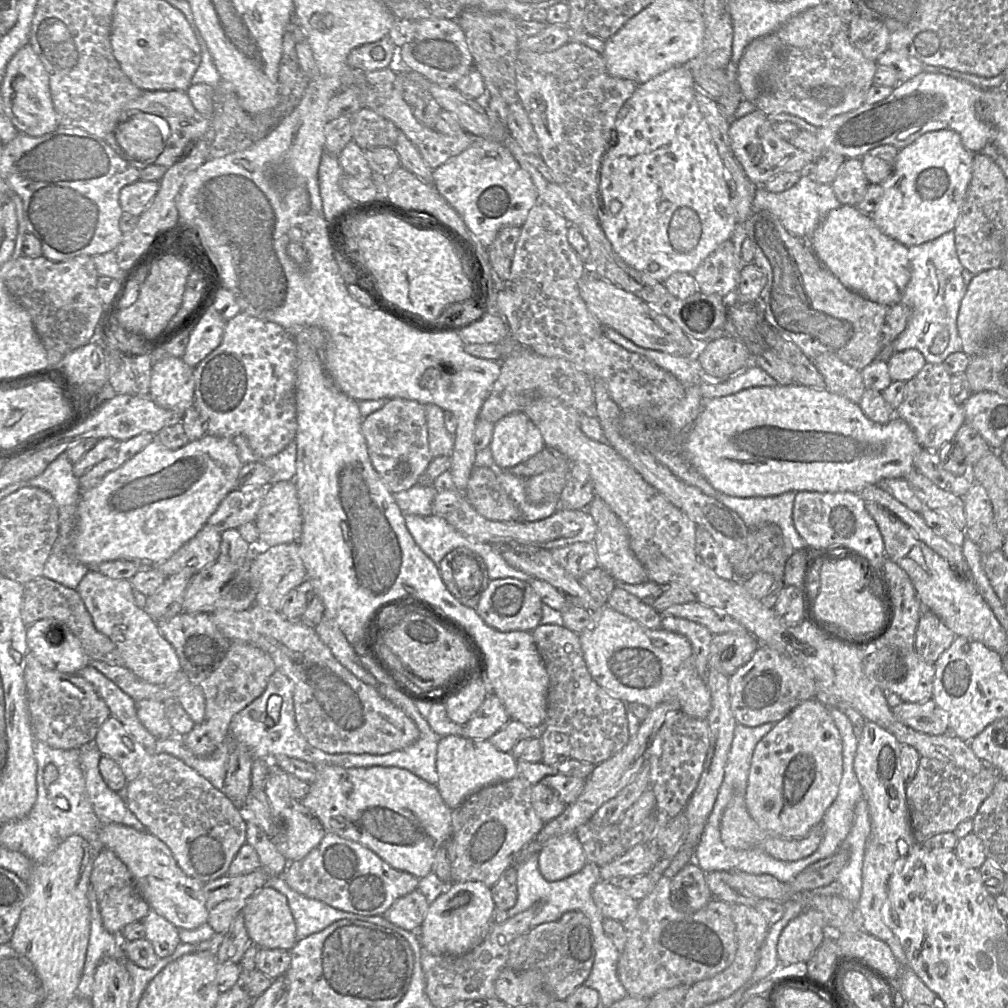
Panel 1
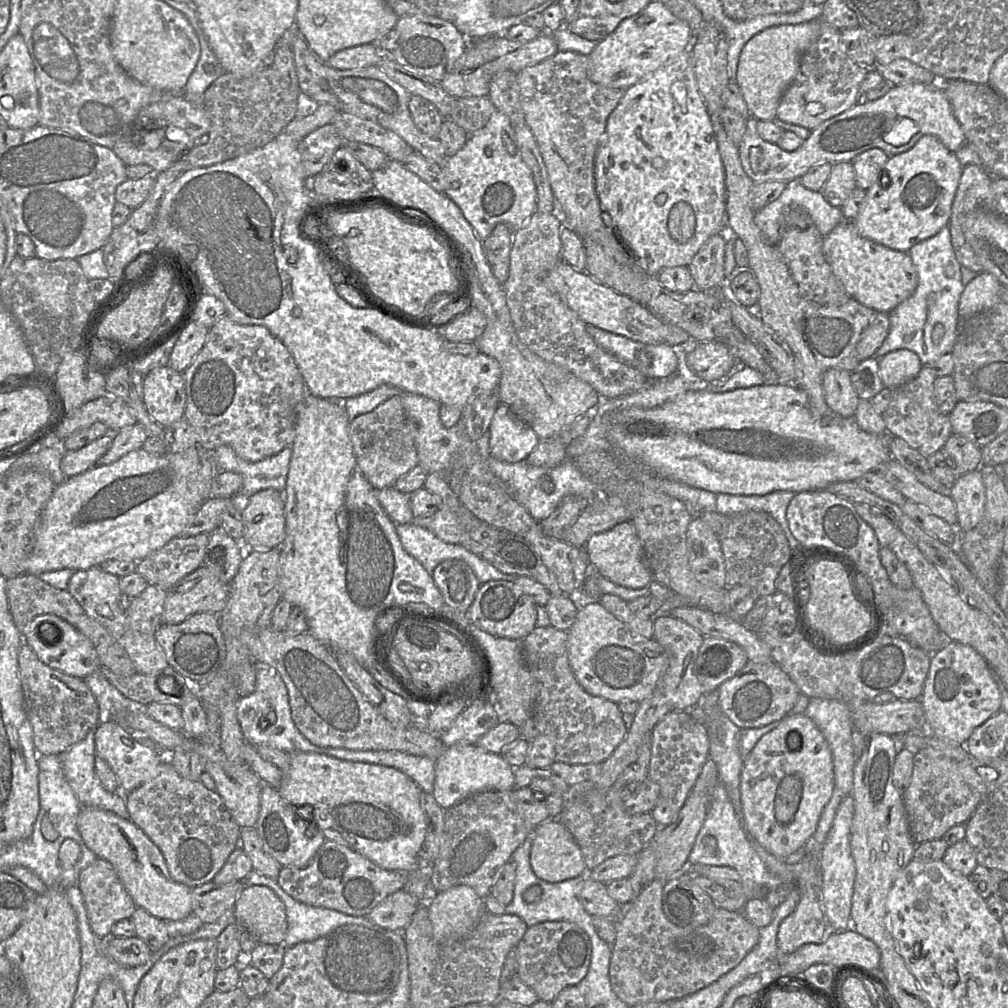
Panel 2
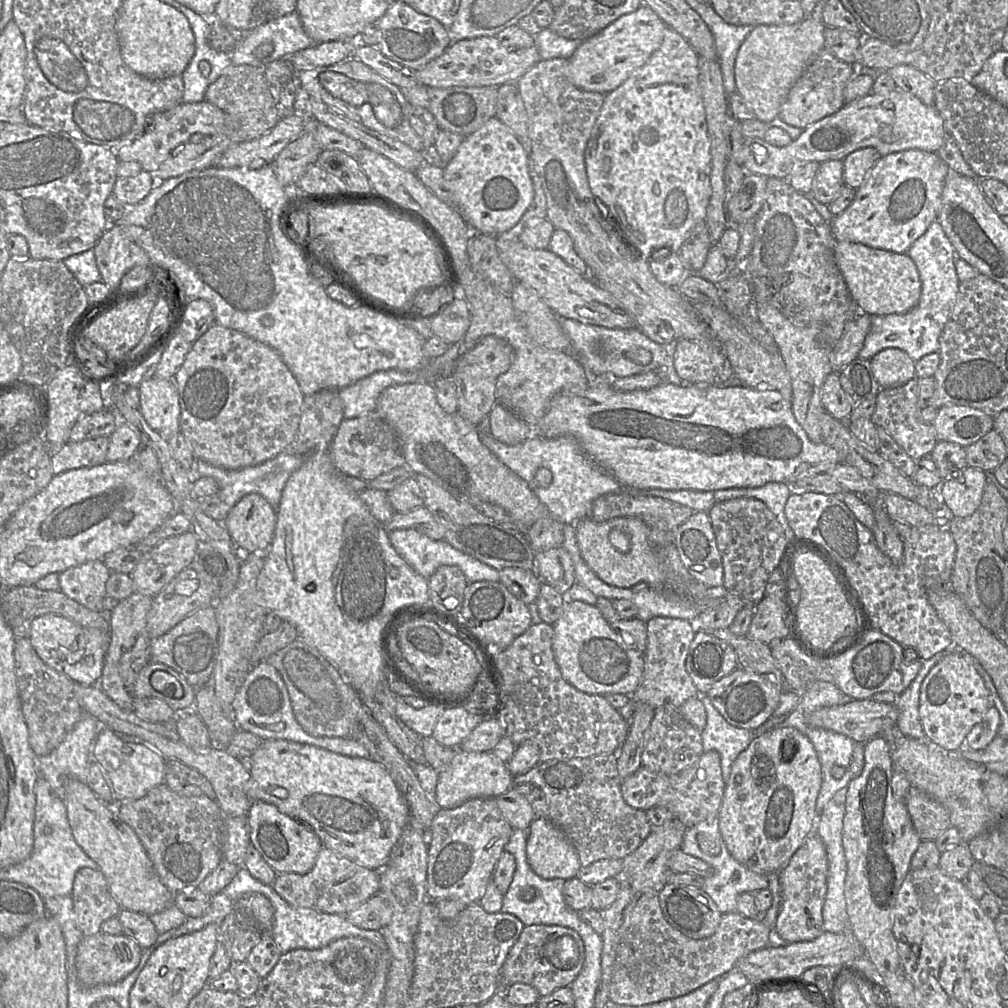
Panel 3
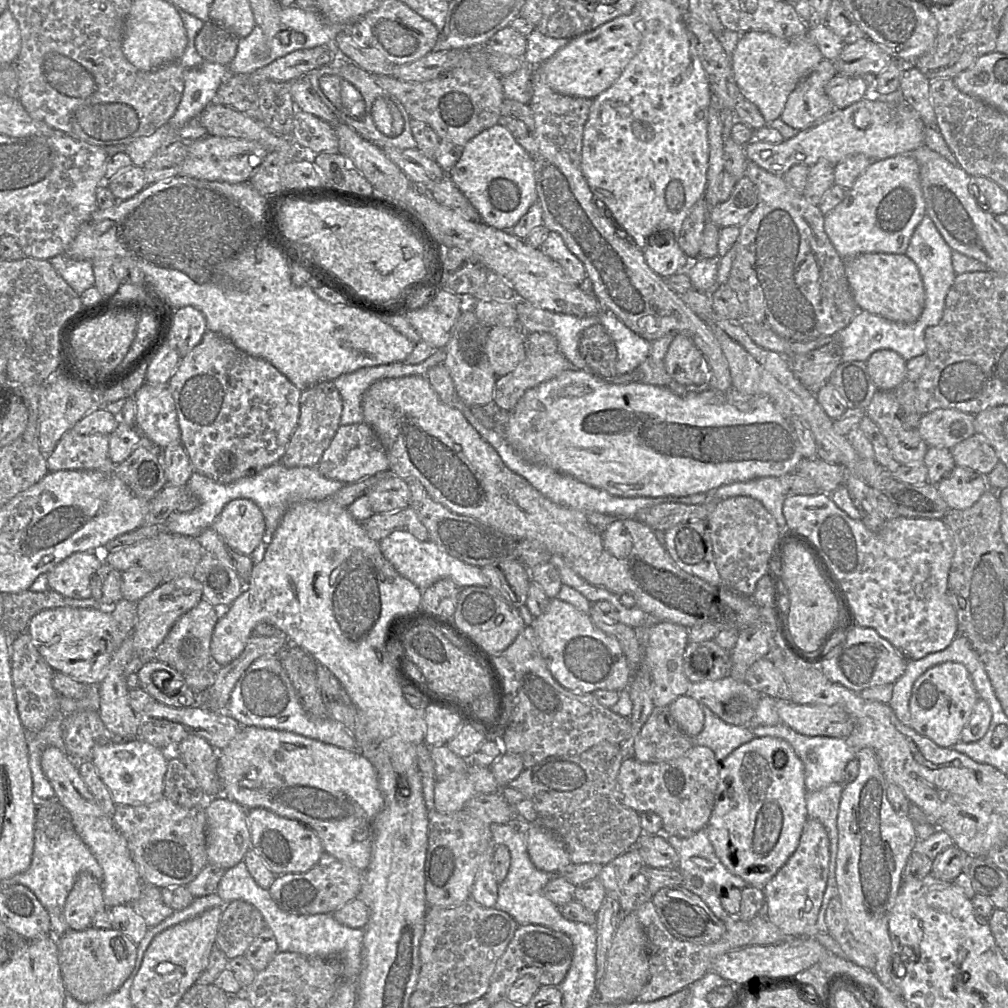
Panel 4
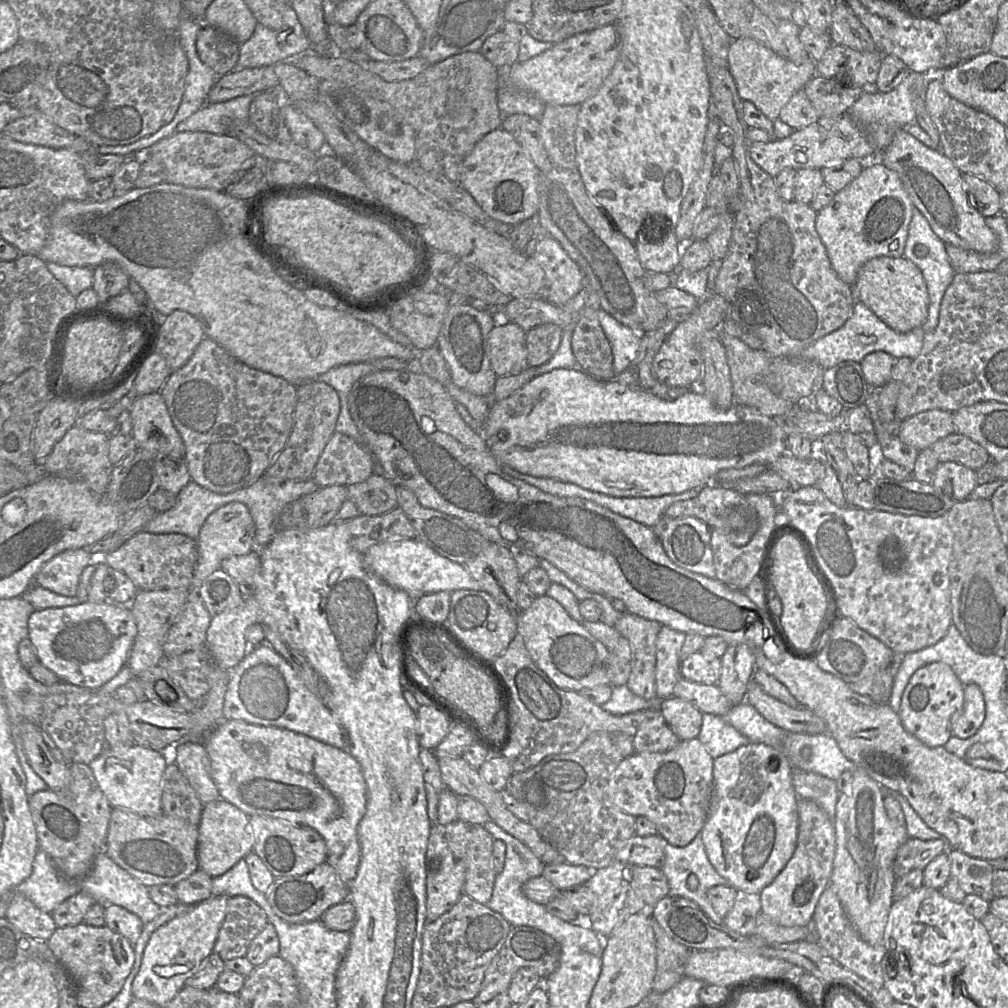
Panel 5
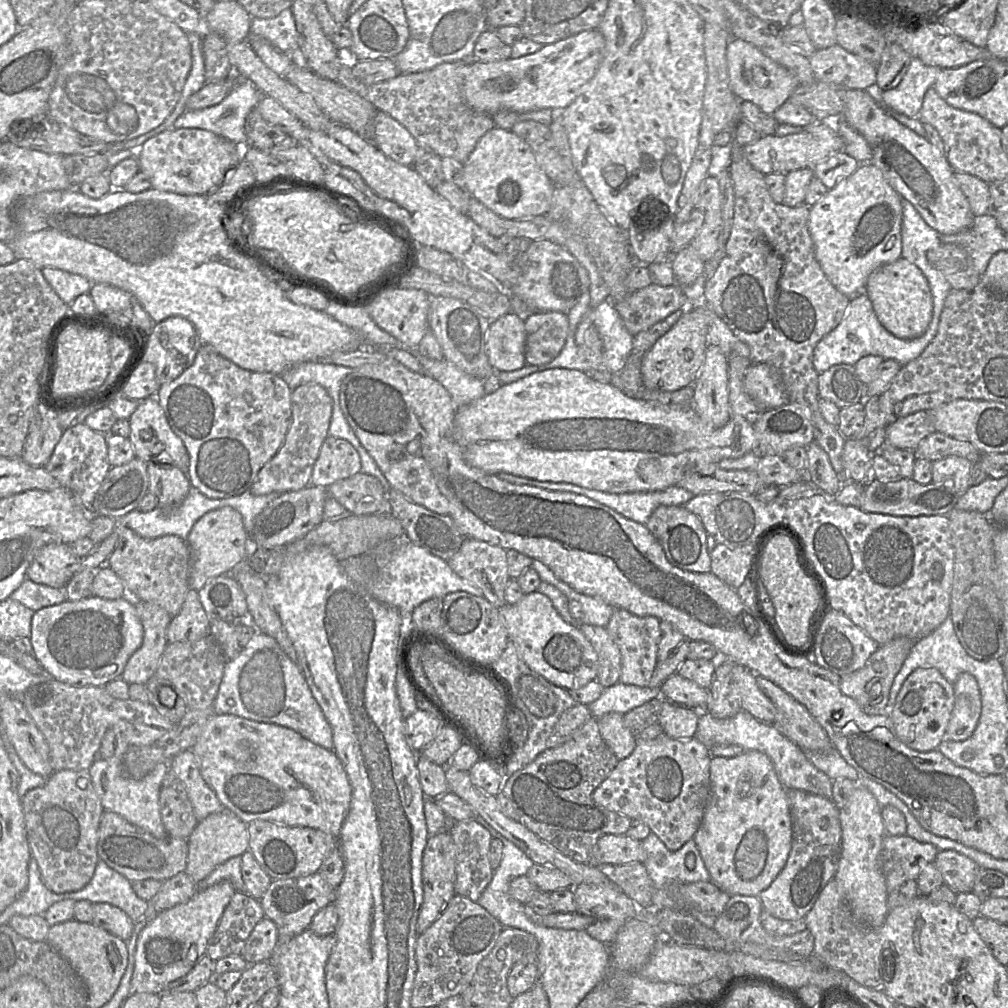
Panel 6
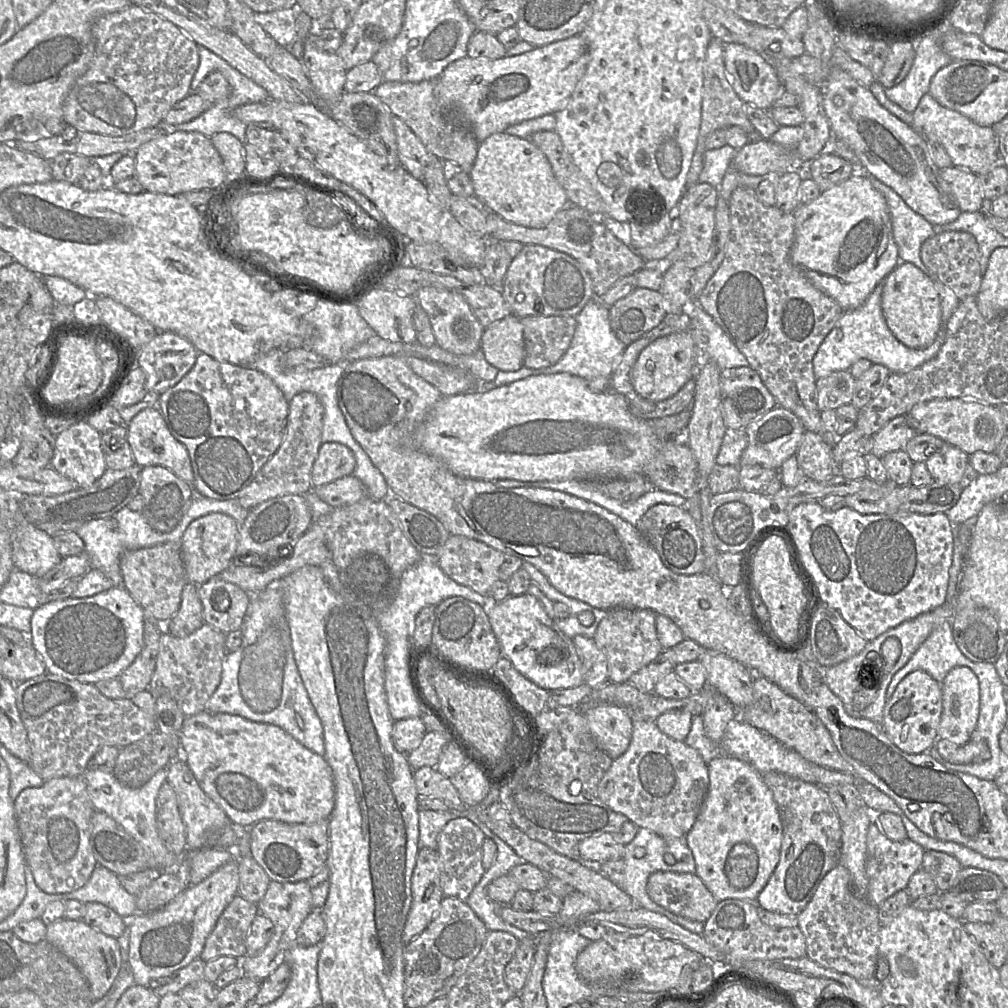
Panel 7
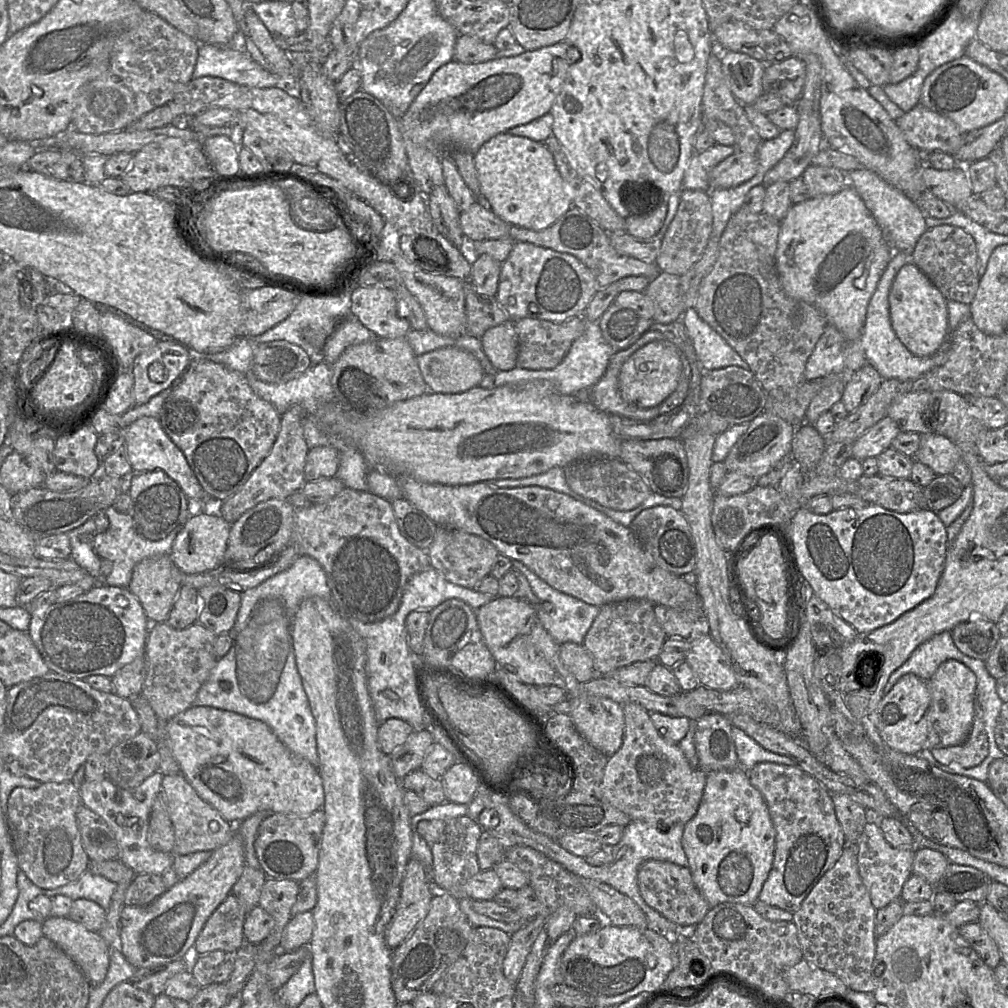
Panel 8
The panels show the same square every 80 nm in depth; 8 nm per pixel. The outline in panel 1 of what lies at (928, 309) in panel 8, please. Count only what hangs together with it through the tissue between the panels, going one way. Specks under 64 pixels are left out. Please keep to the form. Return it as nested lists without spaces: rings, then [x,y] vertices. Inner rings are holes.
[[[841,205],[831,210],[812,233],[810,247],[846,288],[885,306],[900,302],[911,277],[908,247],[885,235],[871,216],[856,206]]]

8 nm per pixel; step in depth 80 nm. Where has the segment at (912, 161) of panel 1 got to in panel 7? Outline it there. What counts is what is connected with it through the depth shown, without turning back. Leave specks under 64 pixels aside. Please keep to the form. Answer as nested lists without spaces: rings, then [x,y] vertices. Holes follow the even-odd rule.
[[[853,175],[842,183],[824,190],[821,194],[809,203],[801,203],[793,212],[795,218],[794,239],[790,250],[792,263],[799,268],[810,283],[818,290],[822,291],[834,299],[844,311],[853,310],[860,307],[876,285],[899,264],[898,247],[893,238],[892,223],[888,205],[883,195],[871,184],[868,176]]]

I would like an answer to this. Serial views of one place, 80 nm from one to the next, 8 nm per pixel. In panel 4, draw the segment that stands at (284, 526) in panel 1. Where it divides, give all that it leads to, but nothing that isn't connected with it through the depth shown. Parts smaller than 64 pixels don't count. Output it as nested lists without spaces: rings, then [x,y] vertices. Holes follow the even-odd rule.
[[[249,499],[228,503],[211,527],[231,548],[244,555],[253,554],[266,541],[263,514]]]

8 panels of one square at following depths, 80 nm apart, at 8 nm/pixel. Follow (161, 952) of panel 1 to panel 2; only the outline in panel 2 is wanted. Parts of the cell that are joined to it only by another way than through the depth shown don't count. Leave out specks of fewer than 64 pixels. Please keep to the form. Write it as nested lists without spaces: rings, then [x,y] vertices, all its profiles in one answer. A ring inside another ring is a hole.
[[[136,908],[129,920],[133,923],[137,938],[143,940],[151,952],[158,951],[171,937],[165,921],[142,908]]]

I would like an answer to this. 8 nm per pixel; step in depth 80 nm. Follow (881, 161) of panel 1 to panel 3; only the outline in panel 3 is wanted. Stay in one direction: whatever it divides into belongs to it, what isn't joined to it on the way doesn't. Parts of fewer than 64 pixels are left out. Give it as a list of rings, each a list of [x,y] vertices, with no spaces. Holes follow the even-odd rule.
[[[873,147],[861,148],[850,153],[842,160],[845,185],[857,189],[880,158],[880,153]]]

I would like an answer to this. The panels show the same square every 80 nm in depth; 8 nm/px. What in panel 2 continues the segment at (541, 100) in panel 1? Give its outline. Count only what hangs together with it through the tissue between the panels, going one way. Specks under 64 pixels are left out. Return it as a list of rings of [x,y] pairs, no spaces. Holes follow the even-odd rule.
[[[558,51],[556,54],[545,59],[544,61],[536,65],[525,67],[519,73],[517,73],[517,83],[519,86],[521,106],[525,114],[526,125],[531,129],[531,131],[535,136],[543,161],[547,168],[550,185],[554,195],[554,213],[561,219],[561,221],[563,222],[563,226],[567,226],[573,231],[575,231],[583,239],[584,245],[586,244],[587,241],[591,241],[599,245],[604,250],[604,252],[608,256],[613,258],[617,263],[632,264],[634,266],[639,267],[637,263],[634,261],[633,257],[626,250],[626,248],[615,237],[612,229],[607,227],[601,218],[600,201],[595,188],[595,176],[594,176],[594,159],[599,144],[599,139],[603,134],[603,132],[605,131],[607,119],[610,113],[616,108],[620,99],[623,97],[626,89],[608,88],[596,84],[589,79],[588,75],[589,75],[588,55],[583,55],[572,51]]]

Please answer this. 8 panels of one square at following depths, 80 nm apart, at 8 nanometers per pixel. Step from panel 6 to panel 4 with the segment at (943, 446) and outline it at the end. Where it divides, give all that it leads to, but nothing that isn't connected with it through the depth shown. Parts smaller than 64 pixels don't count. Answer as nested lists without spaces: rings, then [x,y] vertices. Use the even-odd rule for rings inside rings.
[[[979,434],[963,440],[949,450],[956,465],[970,468],[984,475],[990,473],[1000,462],[989,441]]]

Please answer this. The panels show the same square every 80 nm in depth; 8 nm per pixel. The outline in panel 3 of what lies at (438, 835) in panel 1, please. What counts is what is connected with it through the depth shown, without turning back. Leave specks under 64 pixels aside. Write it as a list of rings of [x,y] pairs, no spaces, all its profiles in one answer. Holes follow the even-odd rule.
[[[263,739],[249,761],[242,763],[250,773],[245,792],[252,801],[271,803],[281,812],[308,824],[320,837],[323,847],[361,866],[380,870],[388,863],[393,848],[408,824],[410,809],[382,764],[371,758],[346,756],[286,739]]]

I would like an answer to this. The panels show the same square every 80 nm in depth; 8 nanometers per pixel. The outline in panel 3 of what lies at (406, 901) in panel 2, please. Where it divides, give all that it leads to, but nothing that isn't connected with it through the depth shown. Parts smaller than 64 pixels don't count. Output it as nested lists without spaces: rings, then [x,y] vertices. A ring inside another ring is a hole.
[[[375,894],[358,908],[346,914],[353,925],[369,930],[381,929],[390,921],[391,916],[391,907],[379,894]]]

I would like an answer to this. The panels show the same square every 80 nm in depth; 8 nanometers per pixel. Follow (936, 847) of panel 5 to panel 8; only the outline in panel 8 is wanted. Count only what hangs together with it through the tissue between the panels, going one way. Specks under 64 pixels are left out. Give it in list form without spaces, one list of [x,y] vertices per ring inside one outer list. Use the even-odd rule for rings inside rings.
[[[870,818],[856,843],[859,875],[866,886],[873,907],[878,910],[900,898],[906,880],[912,874],[915,847],[897,848],[890,845],[878,825],[877,818]]]

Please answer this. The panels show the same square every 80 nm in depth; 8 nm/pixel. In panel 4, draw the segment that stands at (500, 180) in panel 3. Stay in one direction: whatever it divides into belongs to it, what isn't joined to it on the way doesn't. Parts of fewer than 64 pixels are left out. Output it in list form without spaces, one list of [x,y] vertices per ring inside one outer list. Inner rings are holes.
[[[499,123],[464,145],[460,159],[448,175],[478,211],[481,221],[499,230],[511,231],[538,200],[533,158]]]

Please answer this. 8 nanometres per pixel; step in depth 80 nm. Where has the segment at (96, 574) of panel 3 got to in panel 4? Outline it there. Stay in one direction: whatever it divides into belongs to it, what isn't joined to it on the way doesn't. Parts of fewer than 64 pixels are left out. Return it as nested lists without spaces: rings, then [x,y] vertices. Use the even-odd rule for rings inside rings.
[[[99,551],[73,553],[46,573],[49,590],[69,598],[90,599],[90,579],[103,563]]]

